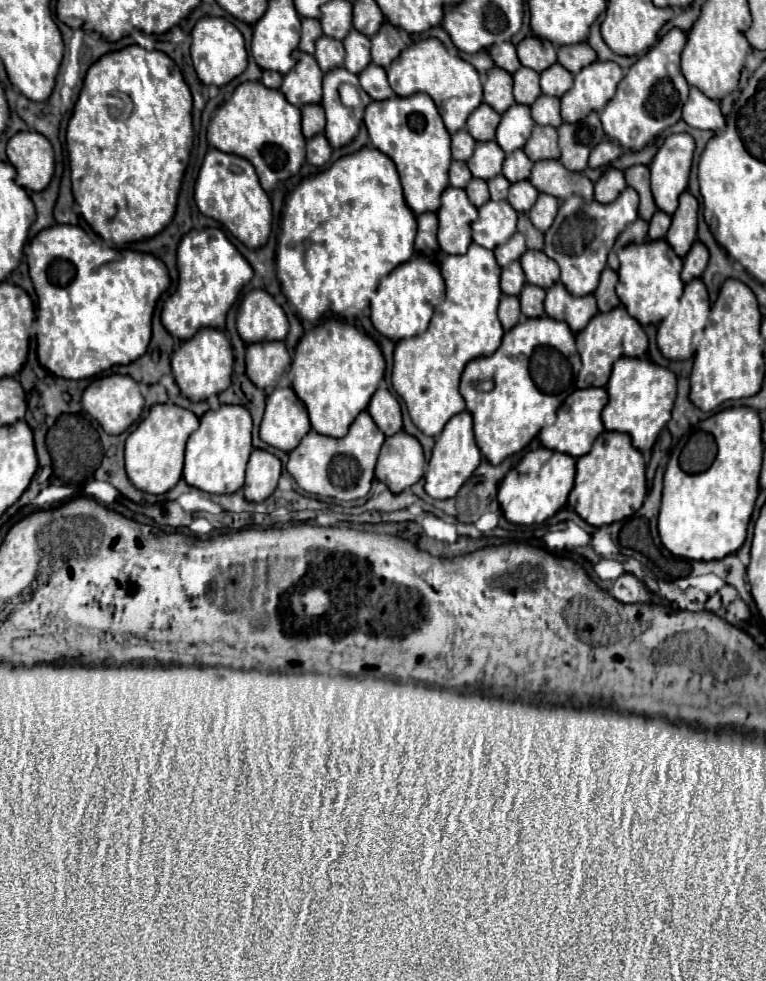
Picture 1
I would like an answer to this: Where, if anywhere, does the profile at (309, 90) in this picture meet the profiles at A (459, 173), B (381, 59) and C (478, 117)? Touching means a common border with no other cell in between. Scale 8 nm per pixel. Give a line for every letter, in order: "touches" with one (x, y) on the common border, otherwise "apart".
A: apart
B: apart
C: apart

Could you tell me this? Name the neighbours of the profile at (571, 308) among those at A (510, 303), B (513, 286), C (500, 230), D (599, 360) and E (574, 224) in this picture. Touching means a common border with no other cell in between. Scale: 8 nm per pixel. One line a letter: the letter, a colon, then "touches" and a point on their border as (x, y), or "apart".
A: apart
B: apart
C: apart
D: touches (587, 323)
E: touches (572, 292)

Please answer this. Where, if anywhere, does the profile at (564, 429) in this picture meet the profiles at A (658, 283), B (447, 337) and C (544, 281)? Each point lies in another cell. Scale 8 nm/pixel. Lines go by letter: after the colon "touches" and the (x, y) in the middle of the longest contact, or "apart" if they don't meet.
A: apart
B: apart
C: apart

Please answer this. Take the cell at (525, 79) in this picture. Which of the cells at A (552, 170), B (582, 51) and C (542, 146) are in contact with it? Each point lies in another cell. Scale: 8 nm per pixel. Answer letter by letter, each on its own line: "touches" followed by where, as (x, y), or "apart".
A: apart
B: apart
C: apart

